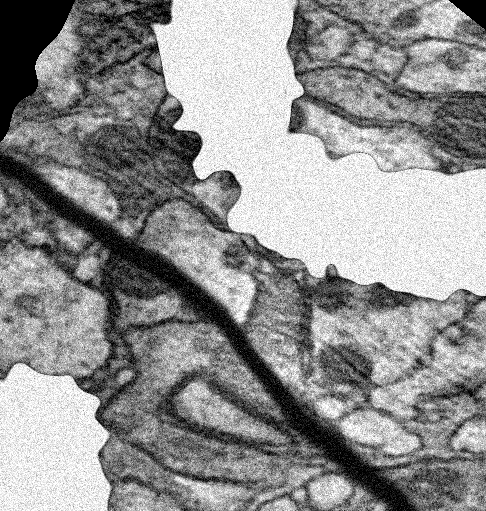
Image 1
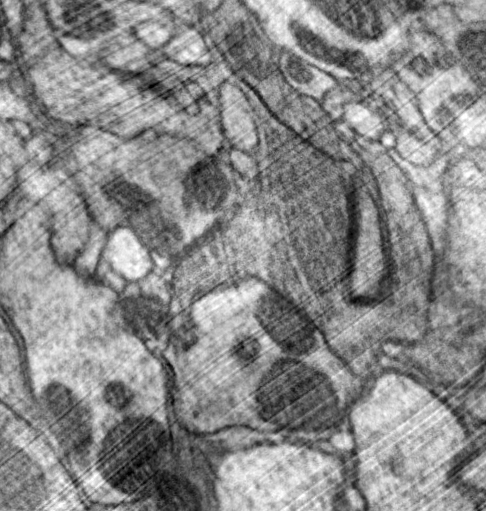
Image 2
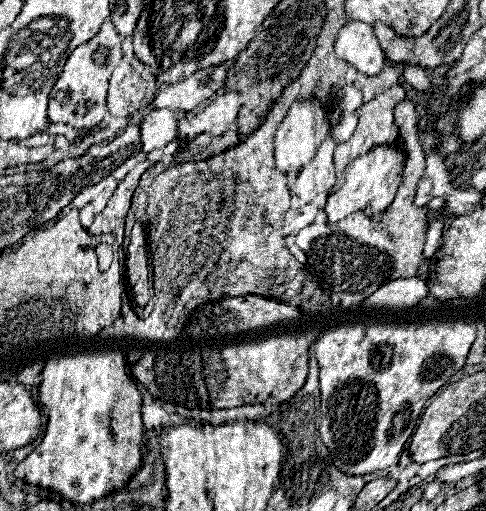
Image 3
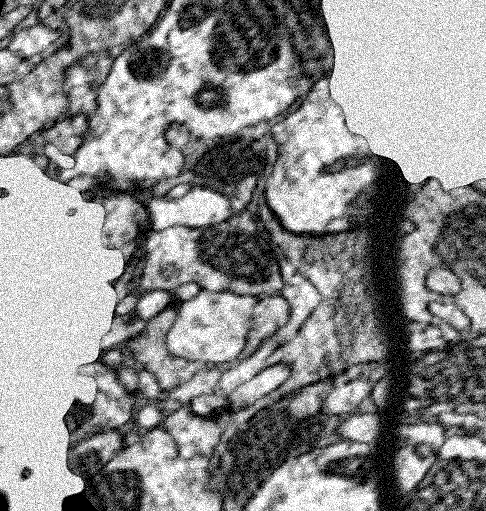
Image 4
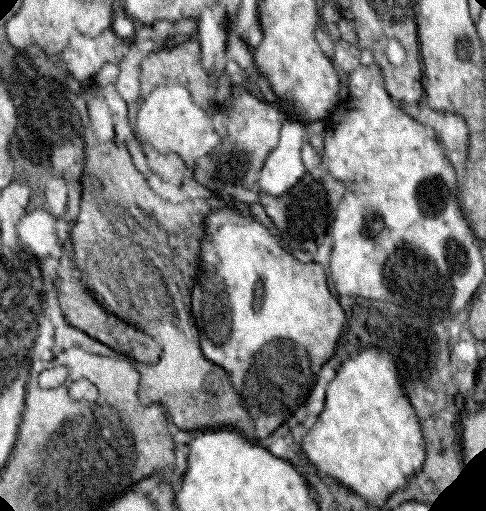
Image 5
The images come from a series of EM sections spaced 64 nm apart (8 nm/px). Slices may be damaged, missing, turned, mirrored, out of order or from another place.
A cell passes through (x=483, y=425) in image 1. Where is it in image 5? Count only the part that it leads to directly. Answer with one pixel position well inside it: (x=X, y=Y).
(x=85, y=58)

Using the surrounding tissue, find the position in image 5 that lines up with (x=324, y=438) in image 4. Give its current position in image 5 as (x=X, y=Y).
(x=23, y=161)

